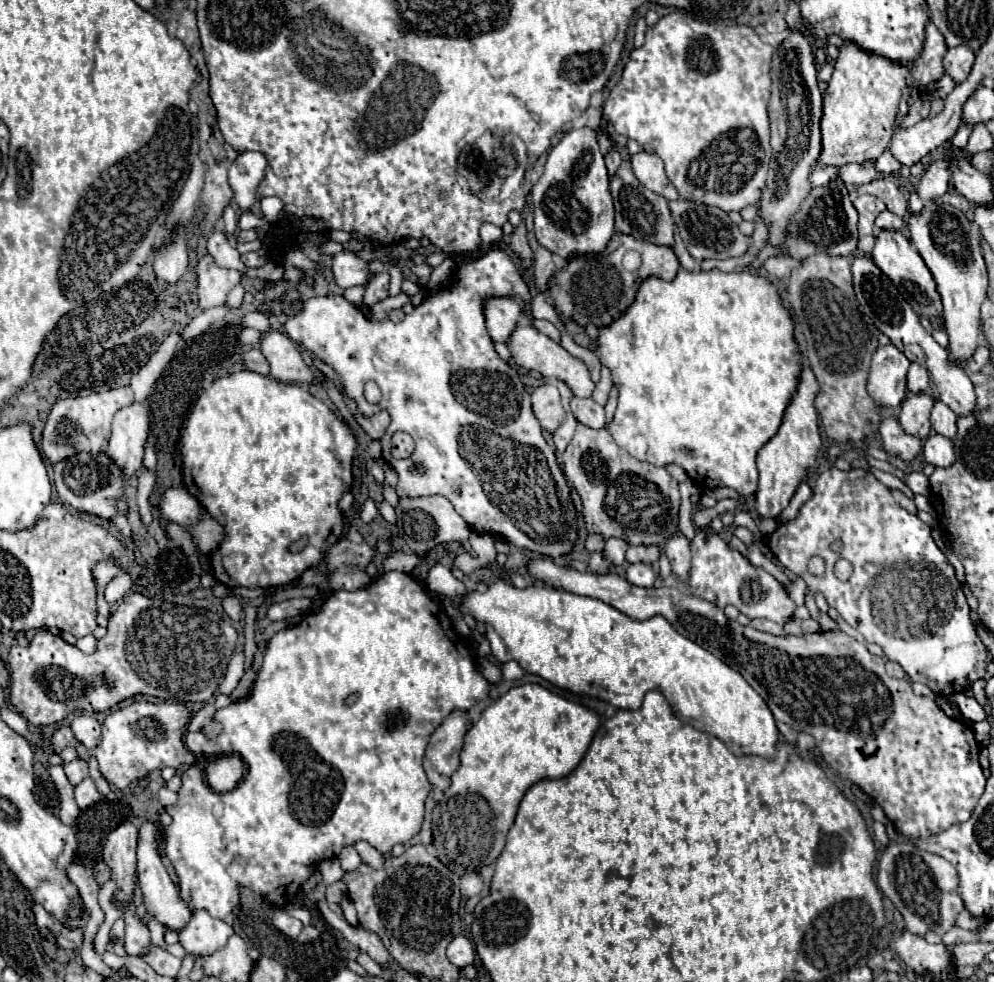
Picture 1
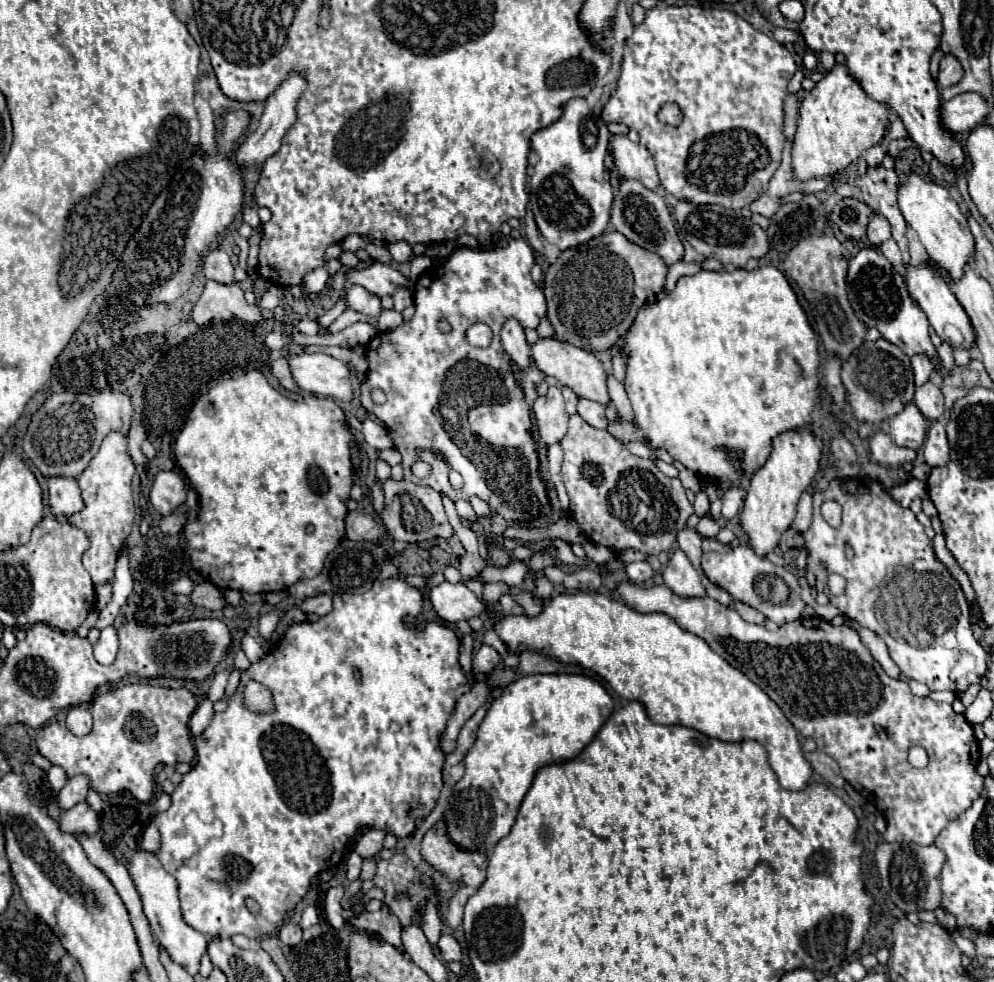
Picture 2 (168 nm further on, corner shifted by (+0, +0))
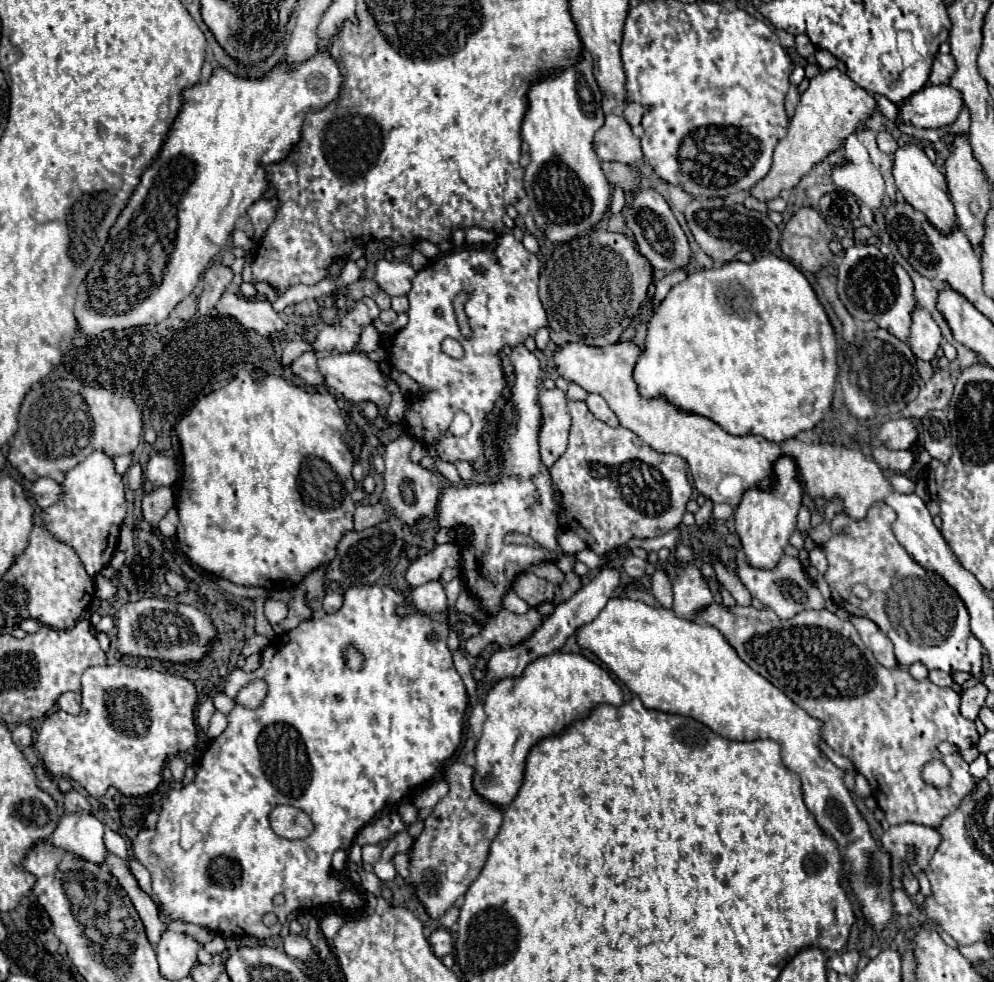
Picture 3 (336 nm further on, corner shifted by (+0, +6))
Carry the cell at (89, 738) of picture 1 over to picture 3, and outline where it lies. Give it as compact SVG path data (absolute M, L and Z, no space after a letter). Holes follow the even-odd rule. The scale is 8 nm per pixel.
M65 692L65 694L61 694L57 704L67 714L73 714L73 716L81 714L81 694L77 694L77 692Z

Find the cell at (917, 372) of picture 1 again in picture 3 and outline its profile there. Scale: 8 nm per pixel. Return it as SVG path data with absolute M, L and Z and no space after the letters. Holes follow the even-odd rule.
M915 308L913 312L913 324L911 324L911 336L907 340L909 348L913 350L913 354L919 360L931 362L935 360L935 352L941 344L941 330L939 326L933 322L933 318L923 310L923 308Z

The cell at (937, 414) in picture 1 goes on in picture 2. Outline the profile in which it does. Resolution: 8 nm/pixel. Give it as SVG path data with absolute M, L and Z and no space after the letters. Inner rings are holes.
M925 382L923 386L917 388L915 404L931 420L939 420L943 416L943 412L945 412L943 394L941 394L941 390L933 382Z

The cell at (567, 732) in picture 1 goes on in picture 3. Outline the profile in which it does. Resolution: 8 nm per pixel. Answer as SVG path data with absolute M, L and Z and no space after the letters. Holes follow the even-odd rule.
M553 652L539 660L533 660L527 670L517 678L503 678L499 680L485 698L485 714L487 720L483 724L483 734L477 740L475 748L475 774L473 774L473 788L481 798L497 808L507 808L513 798L517 796L523 784L525 760L531 748L545 738L561 734L565 728L575 724L577 720L585 720L591 710L599 704L623 704L621 688L611 680L607 670L597 666L595 662L583 658L581 654L569 652Z

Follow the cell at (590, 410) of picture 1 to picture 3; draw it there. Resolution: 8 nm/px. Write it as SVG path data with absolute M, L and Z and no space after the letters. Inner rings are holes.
M589 394L589 396L587 396L587 400L585 400L585 404L587 404L589 412L591 412L597 420L601 420L601 422L605 422L605 424L613 426L613 428L617 428L617 426L619 426L617 417L610 410L609 406L607 406L607 402L605 402L599 394Z

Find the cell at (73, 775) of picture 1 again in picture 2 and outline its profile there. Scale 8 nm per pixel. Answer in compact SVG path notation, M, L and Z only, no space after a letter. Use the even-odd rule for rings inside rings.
M73 776L67 780L67 784L63 786L63 790L59 792L59 806L63 810L73 808L75 804L83 802L87 798L89 792L89 782L85 776Z

